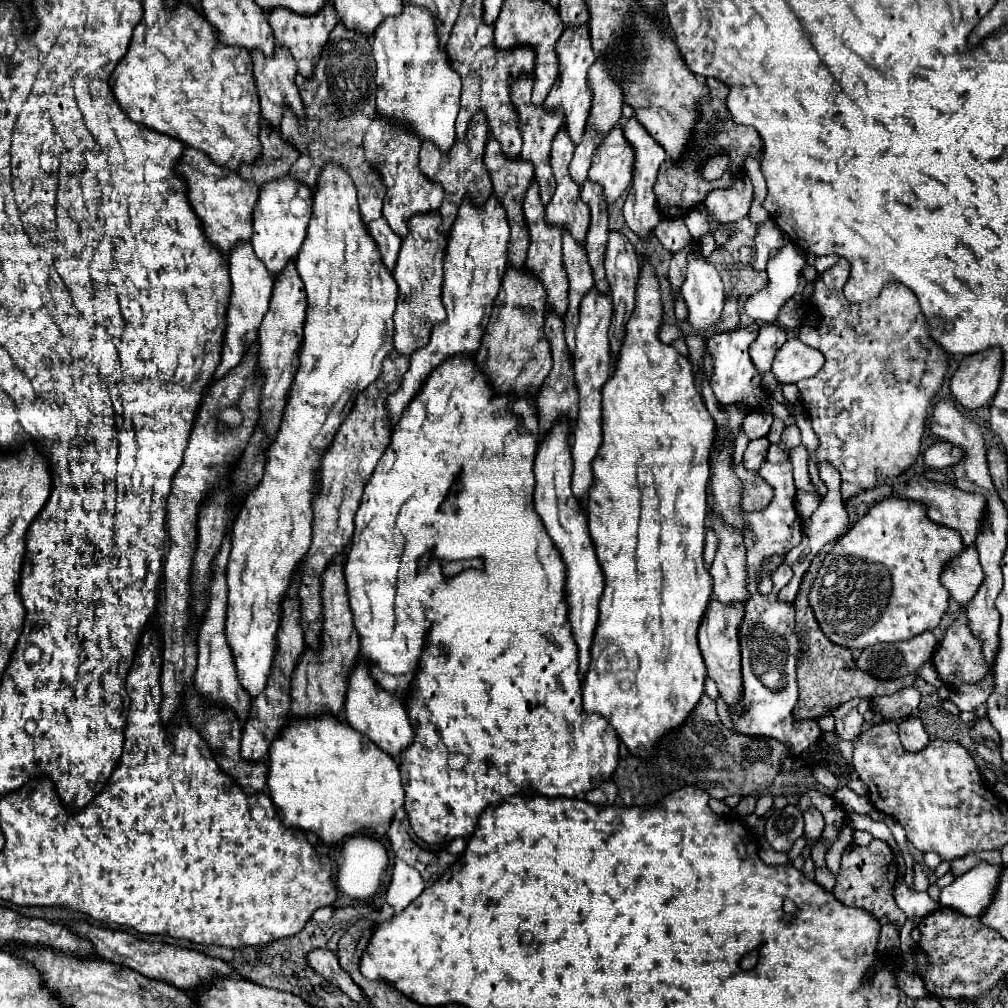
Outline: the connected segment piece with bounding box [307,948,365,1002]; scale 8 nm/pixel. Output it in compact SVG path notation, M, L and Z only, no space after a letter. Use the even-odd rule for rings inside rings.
M317 948L317 950L311 950L309 956L307 956L307 966L311 966L315 972L319 972L323 978L331 980L337 988L341 988L351 1000L359 1002L359 1000L365 1000L363 992L359 990L359 986L351 980L351 976L347 972L343 972L343 968L339 966L339 960L337 956L327 950L327 948Z

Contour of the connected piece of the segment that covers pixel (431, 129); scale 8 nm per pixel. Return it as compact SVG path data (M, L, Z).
M405 4L399 16L383 20L375 30L371 52L377 64L377 112L415 130L423 140L433 140L443 154L455 142L455 118L459 112L461 80L451 68L447 52L439 48L435 18L427 8Z

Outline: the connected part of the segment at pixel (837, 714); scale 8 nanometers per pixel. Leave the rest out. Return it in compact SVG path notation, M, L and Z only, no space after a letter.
M855 698L849 702L839 704L839 708L835 708L833 718L835 718L835 730L841 738L847 740L855 740L861 734L861 726L863 726L863 714L865 710L871 706L869 700L863 698Z

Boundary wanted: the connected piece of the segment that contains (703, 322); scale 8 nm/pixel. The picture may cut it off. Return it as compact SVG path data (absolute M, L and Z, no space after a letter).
M699 244L687 254L687 278L681 294L689 306L689 324L695 330L705 332L719 324L725 306L723 282L715 266L703 256Z

